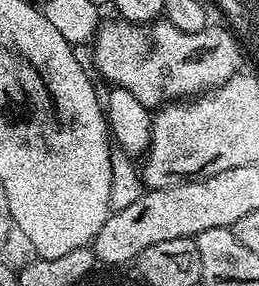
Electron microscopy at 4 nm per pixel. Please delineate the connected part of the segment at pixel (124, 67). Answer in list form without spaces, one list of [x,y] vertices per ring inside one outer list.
[[[113,17],[109,23],[101,22],[94,34],[96,40],[90,43],[91,66],[108,85],[125,87],[149,109],[223,87],[238,74],[236,47],[220,25],[209,25],[198,32],[183,32],[167,21],[130,23]]]

